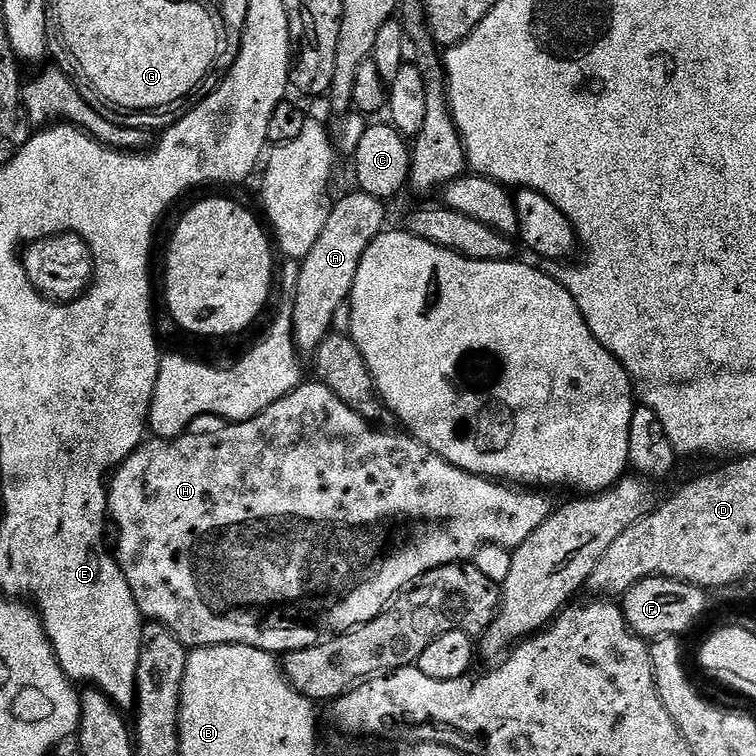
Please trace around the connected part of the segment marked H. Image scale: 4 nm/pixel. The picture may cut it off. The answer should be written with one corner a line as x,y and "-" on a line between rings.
301,382
297,384
290,394
278,398
278,402
274,402
274,406
270,406
265,412
249,420
228,422
220,426
224,428
216,428
213,432
196,432
197,430
192,430
185,435
176,437
175,440
145,439
144,443
133,450
124,459
123,464
111,473
110,483
107,485
108,516
111,523
112,520
116,523
116,532
120,535
116,540
116,548
114,544
114,555
120,564
122,574
126,574
126,582
130,582
130,594
134,594
134,602
138,602
138,610
145,621
152,622
152,620
157,620
160,623
157,625
163,626
167,631
171,632
189,649
209,648
215,644
245,644
251,648
257,648
263,652
271,652
273,654
306,650
310,646
320,643
322,639
322,633
312,624
317,624
320,628
332,627
331,631
336,634
349,632
350,629
357,628
359,624
365,624
381,616
397,596
423,580
429,572
438,570
447,564
462,564
471,561
475,557
476,551
484,544
497,544
509,550
522,546
522,542
526,542
526,538
530,538
530,534
534,534
534,530
538,530
538,526
542,526
542,522
546,522
548,515
554,511
554,504
551,504
544,497
547,495
543,491
525,490
523,487
509,486
507,483
497,482
495,479
486,476
470,474
466,470
446,462
438,454
434,454
434,450
430,450
424,444
419,444
414,437
405,434
403,431
385,430
375,424
371,424
368,420
363,420
361,416
354,414
354,410
350,410
350,406
346,406
346,402
342,402
342,398
338,398
338,394
331,392
325,384
319,382
311,383

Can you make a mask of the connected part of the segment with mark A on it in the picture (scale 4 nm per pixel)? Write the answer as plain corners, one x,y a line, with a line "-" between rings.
359,190
351,191
346,193
341,200
339,197
333,203
330,218
326,218
326,226
322,226
322,234
318,234
318,242
314,242
314,246
307,248
303,253
304,261
298,264
294,285
296,293
293,294
292,305
290,305
292,333
297,352
308,358
315,357
318,346
322,346
324,339
333,331
334,314
338,314
340,306
349,303
354,290
354,278
358,278
358,262
362,262
362,254
366,254
370,242
374,242
374,238
378,238
386,228
384,224
385,201

